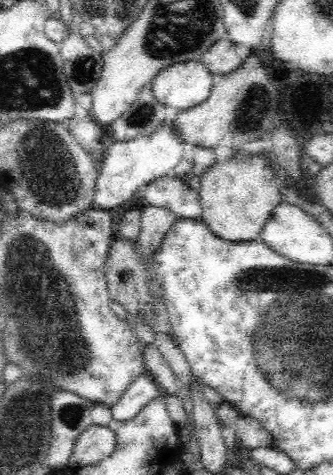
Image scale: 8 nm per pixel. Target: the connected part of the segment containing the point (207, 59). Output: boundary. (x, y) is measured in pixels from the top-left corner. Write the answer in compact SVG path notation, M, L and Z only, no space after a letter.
M217 39L209 51L203 53L201 63L209 69L213 75L227 75L231 71L237 71L237 67L243 63L243 59L235 51L235 43L231 39Z

